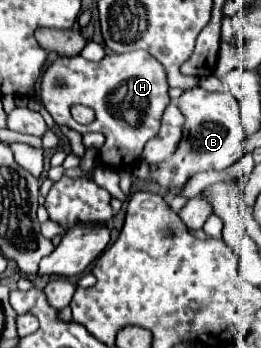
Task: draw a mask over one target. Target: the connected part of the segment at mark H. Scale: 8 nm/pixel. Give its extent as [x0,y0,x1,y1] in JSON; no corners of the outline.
[40,51,170,171]

